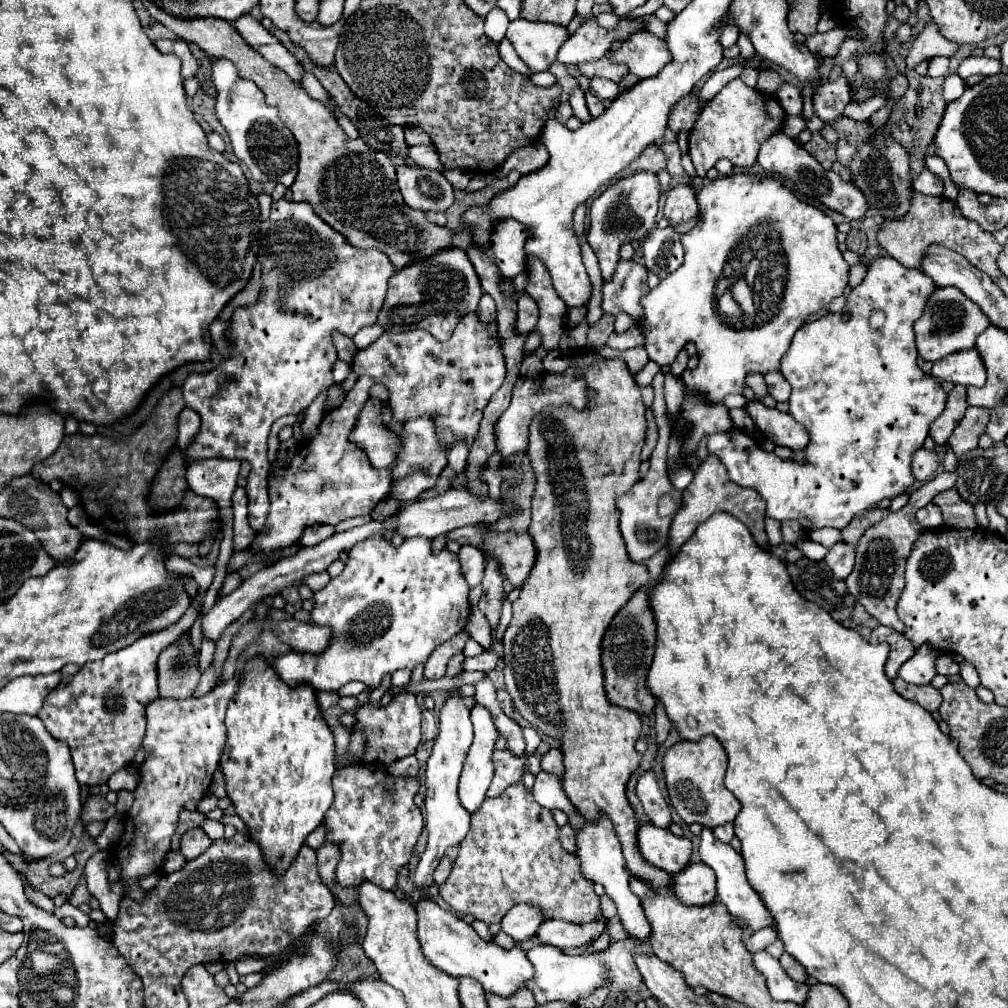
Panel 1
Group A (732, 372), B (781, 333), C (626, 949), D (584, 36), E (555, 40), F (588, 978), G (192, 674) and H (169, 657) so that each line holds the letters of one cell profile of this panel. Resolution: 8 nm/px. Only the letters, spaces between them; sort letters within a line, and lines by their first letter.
A B
C F
D
E
G H

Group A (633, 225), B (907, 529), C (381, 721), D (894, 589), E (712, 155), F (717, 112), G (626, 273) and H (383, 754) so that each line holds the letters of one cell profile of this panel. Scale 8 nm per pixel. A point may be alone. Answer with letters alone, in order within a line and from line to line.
A
B D
C H
E F
G

